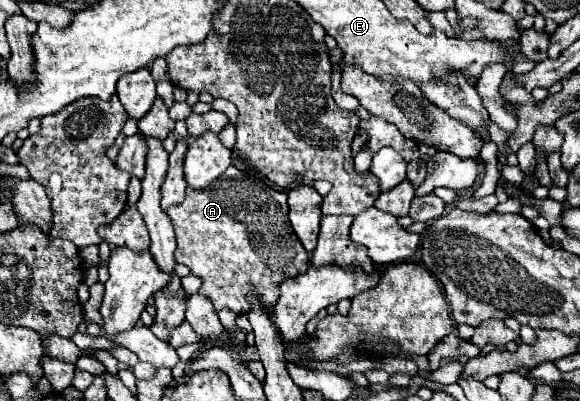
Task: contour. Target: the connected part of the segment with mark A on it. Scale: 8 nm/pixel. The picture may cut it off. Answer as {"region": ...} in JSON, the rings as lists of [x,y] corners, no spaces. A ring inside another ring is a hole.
{"region":[[[230,165],[222,173],[222,177],[218,177],[218,181],[210,185],[210,189],[198,191],[188,187],[184,203],[166,211],[176,231],[176,261],[188,265],[190,271],[202,279],[202,287],[198,289],[198,293],[208,297],[216,311],[230,309],[238,315],[248,313],[250,293],[254,293],[262,305],[270,307],[278,297],[278,281],[282,281],[284,277],[296,277],[298,273],[304,273],[308,269],[310,257],[292,231],[286,199],[288,197],[284,191],[276,191],[260,175],[252,175]]]}

